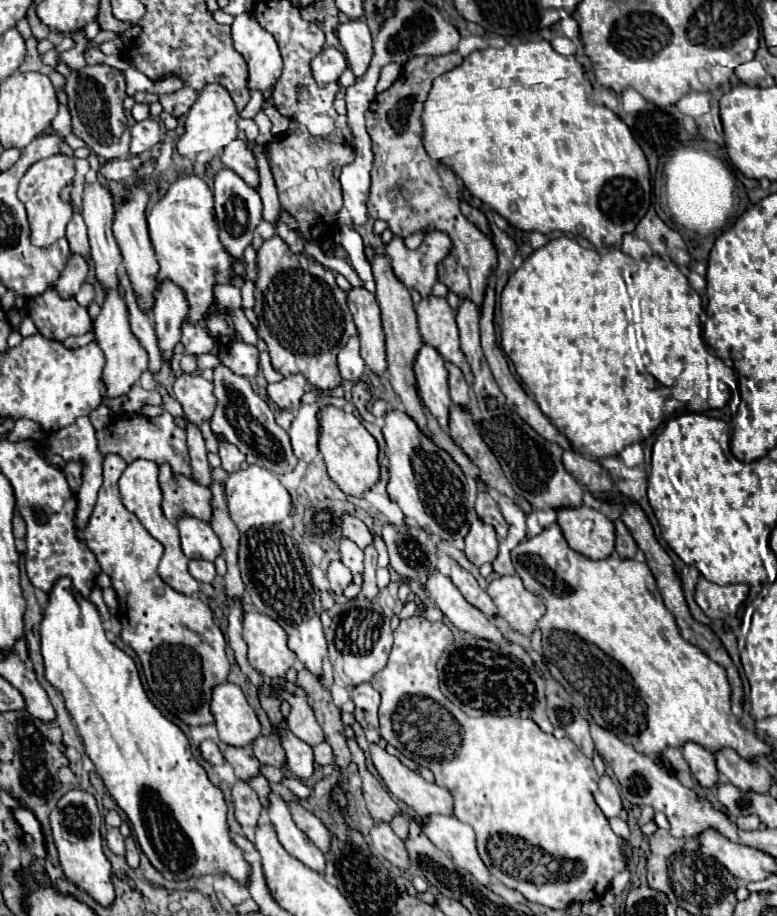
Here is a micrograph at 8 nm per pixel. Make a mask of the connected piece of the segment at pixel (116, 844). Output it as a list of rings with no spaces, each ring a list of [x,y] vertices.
[[[109,828],[105,838],[107,838],[107,846],[109,846],[109,850],[113,854],[125,856],[125,842],[123,842],[123,836],[121,836],[121,832],[117,828]]]

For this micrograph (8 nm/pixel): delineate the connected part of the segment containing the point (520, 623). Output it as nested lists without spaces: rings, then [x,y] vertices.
[[[519,576],[493,578],[487,594],[493,598],[499,614],[509,622],[509,626],[527,638],[547,612],[545,604],[523,586]]]

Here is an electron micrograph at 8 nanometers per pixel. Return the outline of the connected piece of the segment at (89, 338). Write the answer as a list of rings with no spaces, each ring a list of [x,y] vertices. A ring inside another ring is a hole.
[[[91,331],[82,336],[70,336],[63,342],[63,344],[67,348],[76,349],[89,344],[94,341],[94,339],[94,332]]]

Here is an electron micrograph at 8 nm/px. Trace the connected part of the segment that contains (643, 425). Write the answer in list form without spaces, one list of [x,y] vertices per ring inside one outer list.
[[[559,236],[551,242],[547,242],[543,248],[535,250],[519,270],[515,270],[507,282],[507,286],[501,292],[501,348],[515,364],[515,370],[519,378],[525,382],[525,386],[533,392],[535,402],[543,410],[543,414],[557,426],[561,434],[567,436],[571,442],[571,448],[589,456],[589,458],[605,458],[605,456],[617,456],[625,446],[633,442],[647,440],[661,422],[669,418],[669,414],[679,412],[705,412],[711,408],[728,407],[732,414],[738,410],[741,402],[738,390],[737,377],[731,368],[727,368],[717,356],[713,356],[701,334],[701,298],[699,294],[689,286],[685,274],[673,264],[665,262],[659,256],[651,256],[641,260],[634,260],[619,249],[601,256],[596,250],[584,248],[573,238]]]

